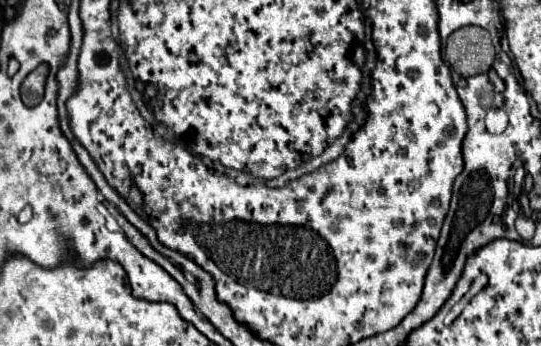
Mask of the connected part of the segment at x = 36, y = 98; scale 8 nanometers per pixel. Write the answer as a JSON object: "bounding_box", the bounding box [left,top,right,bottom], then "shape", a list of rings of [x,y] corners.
{"bounding_box":[21,64,47,107],"shape":[[[41,64],[37,70],[33,70],[21,85],[21,99],[28,107],[34,107],[39,104],[43,98],[43,86],[47,78],[47,66]]]}

